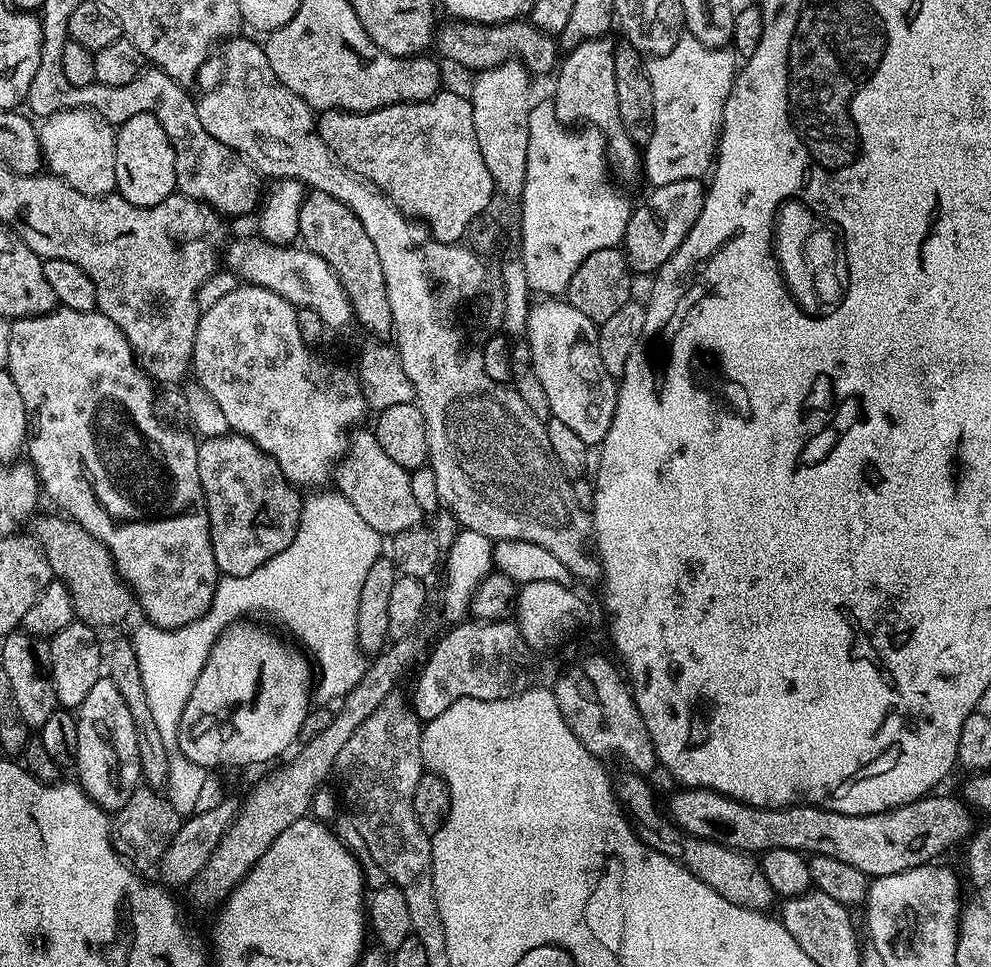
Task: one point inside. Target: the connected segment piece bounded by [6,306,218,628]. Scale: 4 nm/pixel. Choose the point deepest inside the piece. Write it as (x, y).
(102, 455)

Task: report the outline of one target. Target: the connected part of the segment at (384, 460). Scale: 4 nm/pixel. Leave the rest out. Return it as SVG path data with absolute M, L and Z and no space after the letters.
M356 430L351 433L348 450L341 456L340 463L334 469L334 484L337 484L335 487L338 489L339 495L344 496L346 502L350 502L350 506L354 506L354 510L358 510L358 514L362 514L362 519L368 525L374 526L374 530L380 533L381 537L391 538L400 532L408 532L411 528L421 527L426 515L419 508L411 490L409 469L398 466L398 462L393 462L386 454L386 450L382 450L382 446L378 446L375 431L360 431L364 430Z

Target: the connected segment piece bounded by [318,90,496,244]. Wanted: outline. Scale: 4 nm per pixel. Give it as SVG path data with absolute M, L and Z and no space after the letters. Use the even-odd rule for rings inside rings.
M441 90L428 100L391 104L385 108L375 108L372 112L324 110L319 113L318 127L320 137L326 142L328 149L331 150L351 172L358 174L363 180L369 180L383 196L388 196L390 202L394 202L394 206L399 212L423 224L438 242L454 244L463 241L466 226L470 226L472 219L485 215L485 213L489 211L488 203L494 200L496 184L490 178L490 170L486 170L486 161L482 158L482 150L478 150L478 138L474 134L474 110L472 109L471 99L469 99L467 95L459 96L456 92Z

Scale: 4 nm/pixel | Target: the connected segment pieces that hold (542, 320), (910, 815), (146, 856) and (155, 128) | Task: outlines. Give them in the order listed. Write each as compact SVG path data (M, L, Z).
M540 298L529 307L526 341L533 358L532 368L546 390L551 415L566 422L589 446L599 446L610 430L616 409L617 381L602 366L598 351L598 325L582 310L574 310L564 298Z
M681 787L666 804L666 815L688 836L713 840L745 854L763 854L771 848L785 848L801 854L838 858L862 870L869 878L889 876L907 868L933 863L951 844L967 841L974 831L973 813L963 799L929 794L921 800L892 808L888 812L851 816L817 808L814 804L793 804L790 808L755 808L708 788Z
M141 786L130 794L130 802L122 806L110 820L110 835L113 850L135 871L148 874L159 865L166 846L170 846L172 835L176 833L178 817L170 802L147 786Z
M150 112L134 114L116 128L116 192L134 206L153 208L177 191L176 151L158 118Z

